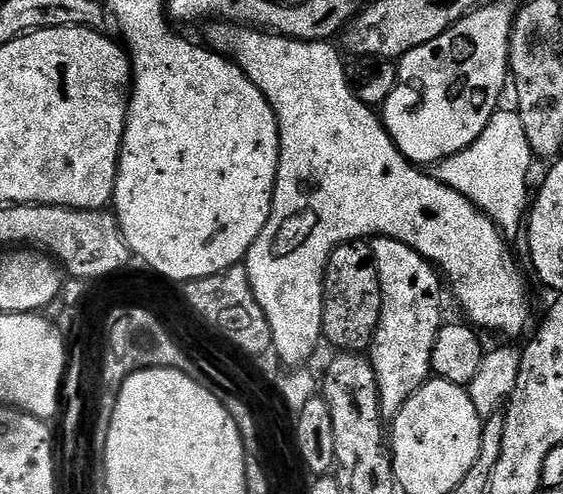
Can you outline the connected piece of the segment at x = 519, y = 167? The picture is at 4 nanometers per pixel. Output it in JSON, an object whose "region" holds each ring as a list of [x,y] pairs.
{"region":[[[498,111],[493,114],[487,127],[483,127],[483,135],[479,135],[475,143],[455,155],[444,157],[435,166],[437,180],[459,191],[459,195],[466,197],[476,209],[482,209],[509,239],[513,239],[520,229],[522,232],[527,206],[531,201],[530,158],[513,157],[513,133],[515,137],[514,114]]]}

